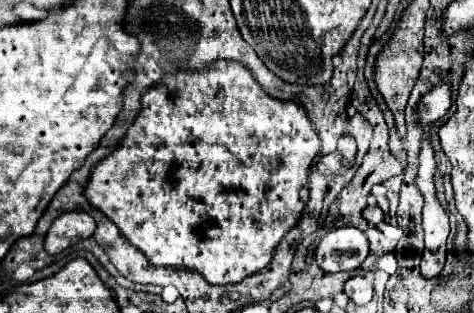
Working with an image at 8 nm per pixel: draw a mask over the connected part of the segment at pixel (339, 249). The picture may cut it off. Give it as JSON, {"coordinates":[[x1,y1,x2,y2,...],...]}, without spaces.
{"coordinates":[[338,227,322,237,316,261,322,271,354,271,368,257,368,239,356,227]]}

